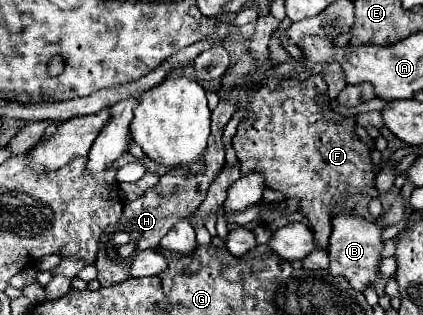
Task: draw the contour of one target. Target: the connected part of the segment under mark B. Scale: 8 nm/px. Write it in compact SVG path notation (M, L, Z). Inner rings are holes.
M340 212L332 218L332 252L330 256L330 272L336 276L348 278L348 282L362 290L368 284L374 284L378 268L380 268L380 252L382 252L382 226L362 220L362 216L354 212Z

